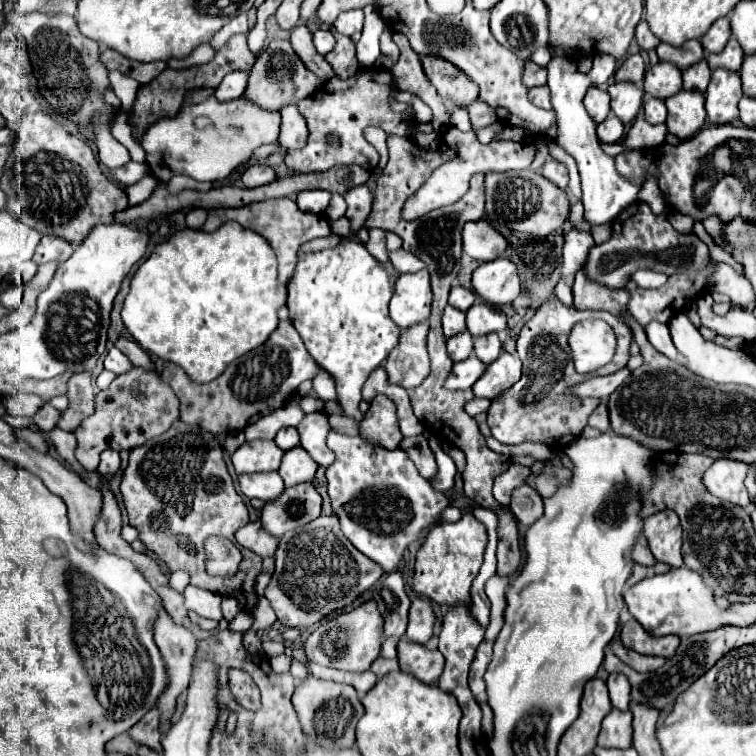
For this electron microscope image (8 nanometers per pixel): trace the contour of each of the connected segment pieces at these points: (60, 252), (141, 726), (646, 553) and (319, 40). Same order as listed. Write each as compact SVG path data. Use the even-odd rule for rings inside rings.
M43 235L41 237L41 243L37 245L35 249L35 255L33 255L33 261L37 265L43 265L43 263L49 263L49 261L57 261L57 263L63 263L71 257L73 253L73 247L63 241L63 239L57 239L57 237L47 237Z
M155 707L149 709L143 715L143 719L129 729L129 735L133 741L143 743L143 745L155 749L157 753L161 753L163 747L161 747L161 733L159 733L159 711Z
M643 533L639 535L639 539L637 539L637 543L635 543L633 551L631 551L631 557L633 557L635 563L647 565L647 567L651 567L651 565L655 563L655 557L653 557L653 553L649 551L649 545L647 545L647 539L645 539Z
M317 29L313 33L313 41L315 41L315 47L321 55L327 55L335 47L335 39L333 39L329 29Z

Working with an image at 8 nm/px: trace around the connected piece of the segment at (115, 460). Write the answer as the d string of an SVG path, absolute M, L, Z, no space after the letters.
M109 449L109 451L103 451L101 453L101 463L97 467L97 471L101 475L115 475L119 471L119 467L121 467L121 459L119 459L119 453L117 451Z

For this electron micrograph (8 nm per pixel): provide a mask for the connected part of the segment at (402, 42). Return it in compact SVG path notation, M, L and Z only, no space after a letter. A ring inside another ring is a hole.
M393 33L393 41L397 43L397 47L400 49L399 60L390 69L395 87L399 91L409 91L409 93L417 95L419 99L423 99L433 111L431 123L433 123L435 131L437 133L445 131L449 127L449 115L447 115L445 103L439 97L439 93L435 91L435 87L427 81L419 55L411 49L407 37Z

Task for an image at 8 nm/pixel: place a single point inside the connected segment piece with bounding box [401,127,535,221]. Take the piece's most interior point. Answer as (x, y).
(448, 183)

